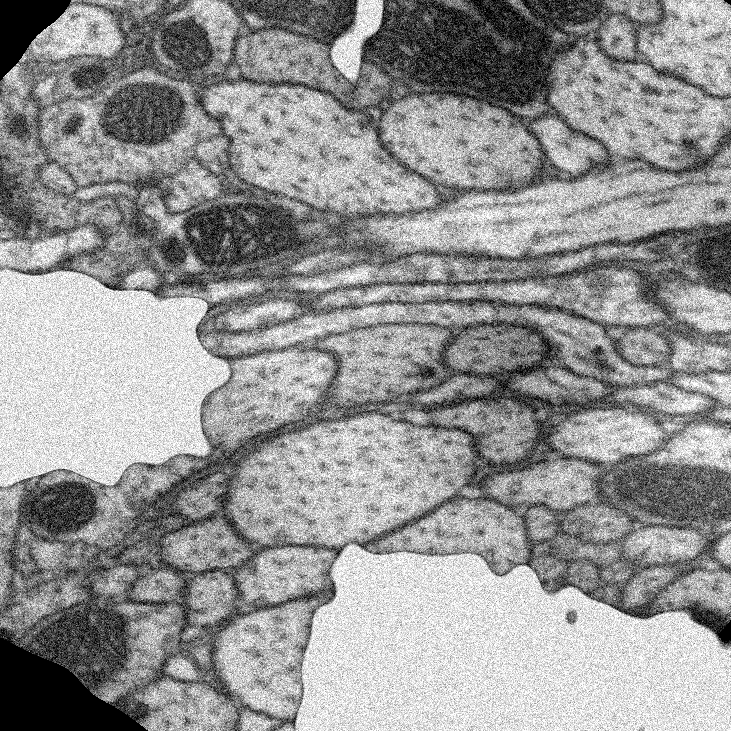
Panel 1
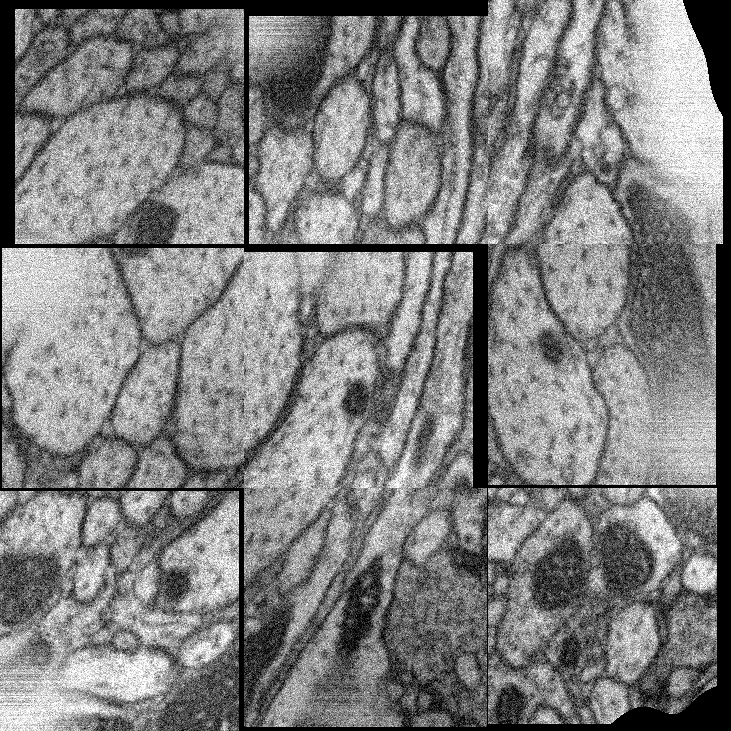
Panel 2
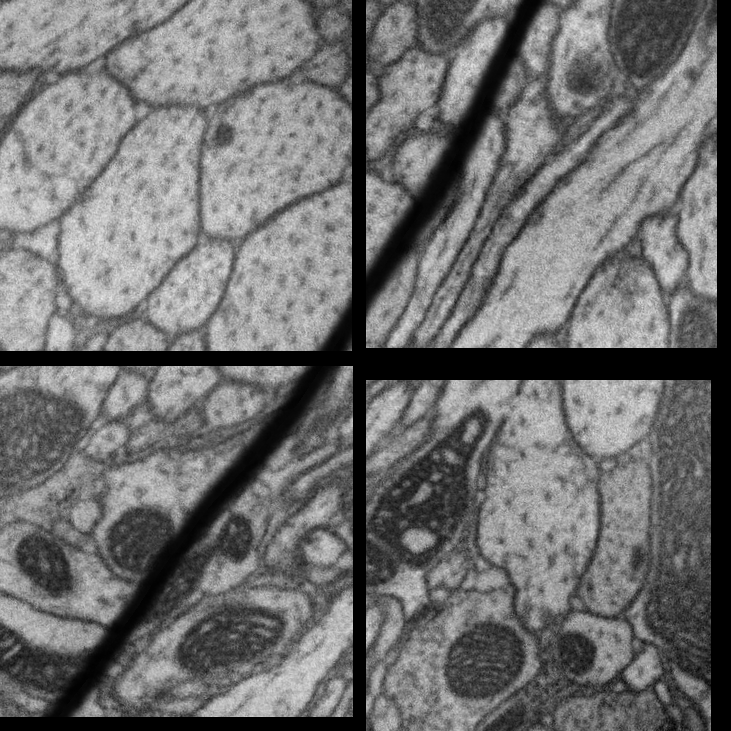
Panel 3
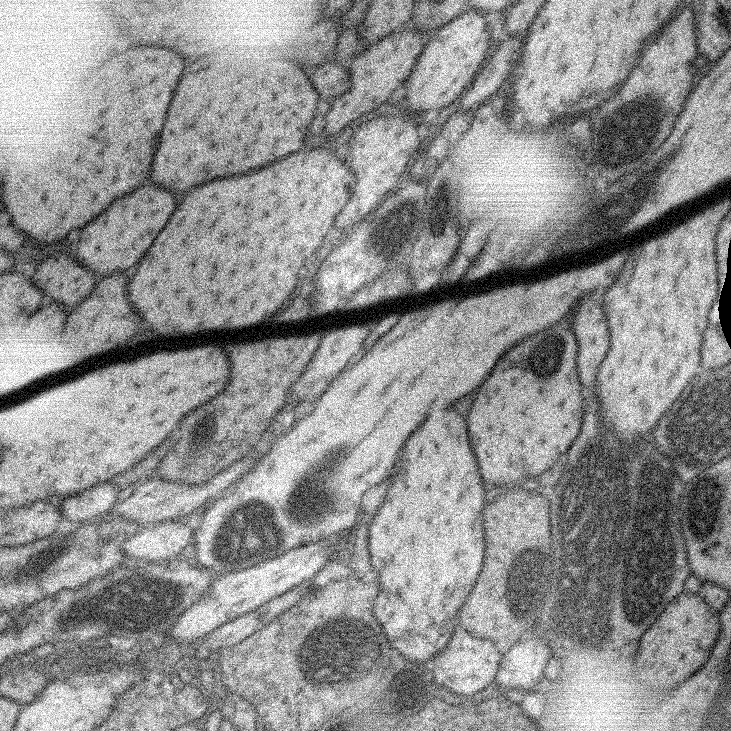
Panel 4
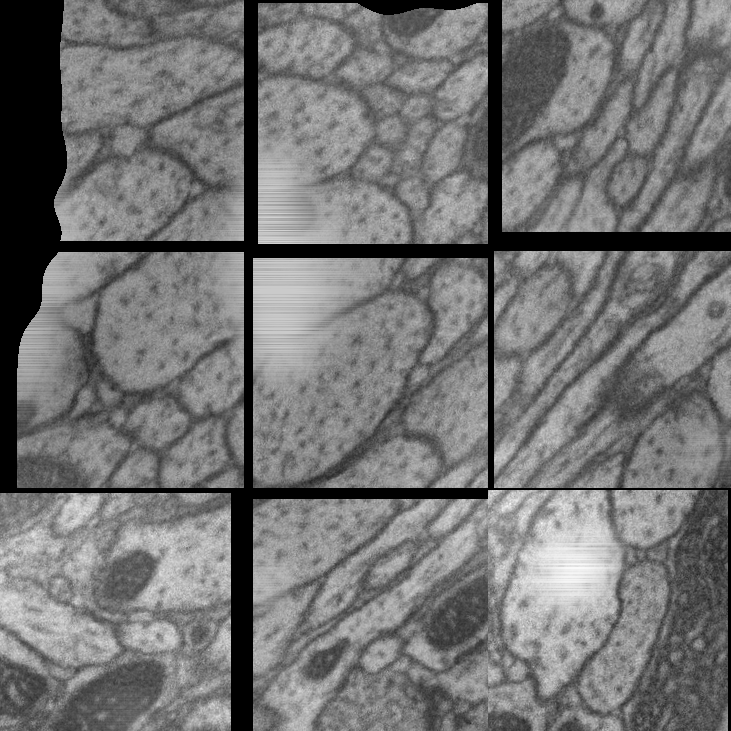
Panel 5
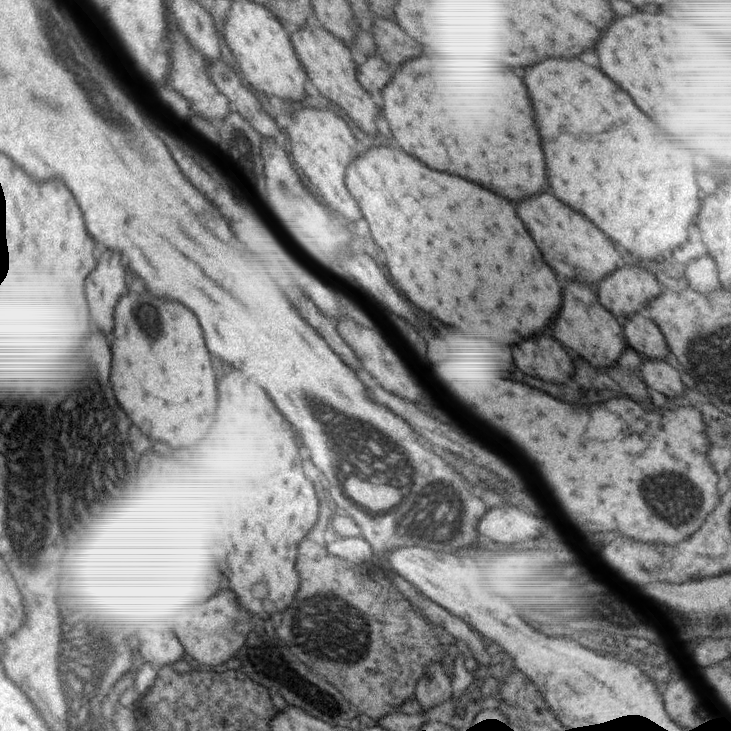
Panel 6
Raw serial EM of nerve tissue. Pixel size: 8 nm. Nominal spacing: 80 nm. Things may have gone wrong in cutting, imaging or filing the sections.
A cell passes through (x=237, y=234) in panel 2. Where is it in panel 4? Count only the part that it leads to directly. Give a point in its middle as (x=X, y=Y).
(x=232, y=114)

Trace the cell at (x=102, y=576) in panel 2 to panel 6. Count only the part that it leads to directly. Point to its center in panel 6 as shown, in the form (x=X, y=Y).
(x=659, y=376)

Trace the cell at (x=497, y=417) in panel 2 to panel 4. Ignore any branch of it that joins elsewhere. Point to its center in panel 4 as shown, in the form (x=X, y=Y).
(x=427, y=542)

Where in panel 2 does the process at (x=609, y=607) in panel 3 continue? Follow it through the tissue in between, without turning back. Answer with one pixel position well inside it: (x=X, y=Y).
(x=621, y=477)

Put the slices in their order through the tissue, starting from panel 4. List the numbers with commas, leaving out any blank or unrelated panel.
4, 6, 3, 1, 5, 2

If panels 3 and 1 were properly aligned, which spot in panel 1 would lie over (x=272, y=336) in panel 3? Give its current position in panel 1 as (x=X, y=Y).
(x=298, y=489)

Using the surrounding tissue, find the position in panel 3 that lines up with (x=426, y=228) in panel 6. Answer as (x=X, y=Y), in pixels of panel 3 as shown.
(x=339, y=245)

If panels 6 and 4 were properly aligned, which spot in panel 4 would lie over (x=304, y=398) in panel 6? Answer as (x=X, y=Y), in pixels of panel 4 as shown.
(x=387, y=418)

